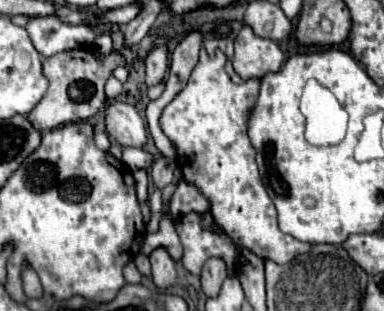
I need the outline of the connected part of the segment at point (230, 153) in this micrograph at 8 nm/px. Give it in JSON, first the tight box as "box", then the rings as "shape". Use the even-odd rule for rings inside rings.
{"box":[160,48,310,262],"shape":[[[202,48],[186,88],[166,106],[160,124],[164,134],[176,144],[178,166],[182,168],[184,180],[198,186],[210,200],[210,212],[218,226],[234,242],[272,242],[270,256],[286,256],[282,262],[290,262],[302,252],[308,252],[310,244],[278,228],[274,202],[258,174],[256,150],[246,132],[246,112],[258,98],[260,80],[250,78],[234,84],[224,64],[224,52],[216,50],[216,56],[210,58]]]}

